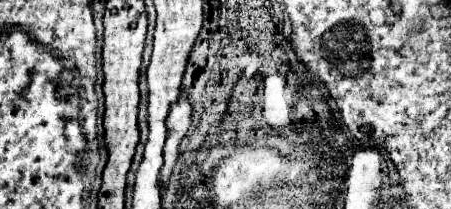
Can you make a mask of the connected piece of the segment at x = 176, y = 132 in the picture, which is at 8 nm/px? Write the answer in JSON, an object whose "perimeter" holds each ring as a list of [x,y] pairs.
{"perimeter":[[[180,97],[176,105],[172,105],[170,115],[166,119],[166,127],[168,127],[168,139],[164,145],[164,165],[162,165],[162,173],[160,173],[160,183],[162,187],[168,183],[168,177],[174,169],[176,157],[178,157],[178,145],[180,139],[186,135],[188,127],[190,127],[190,117],[192,117],[192,105],[188,103],[186,97]]]}

